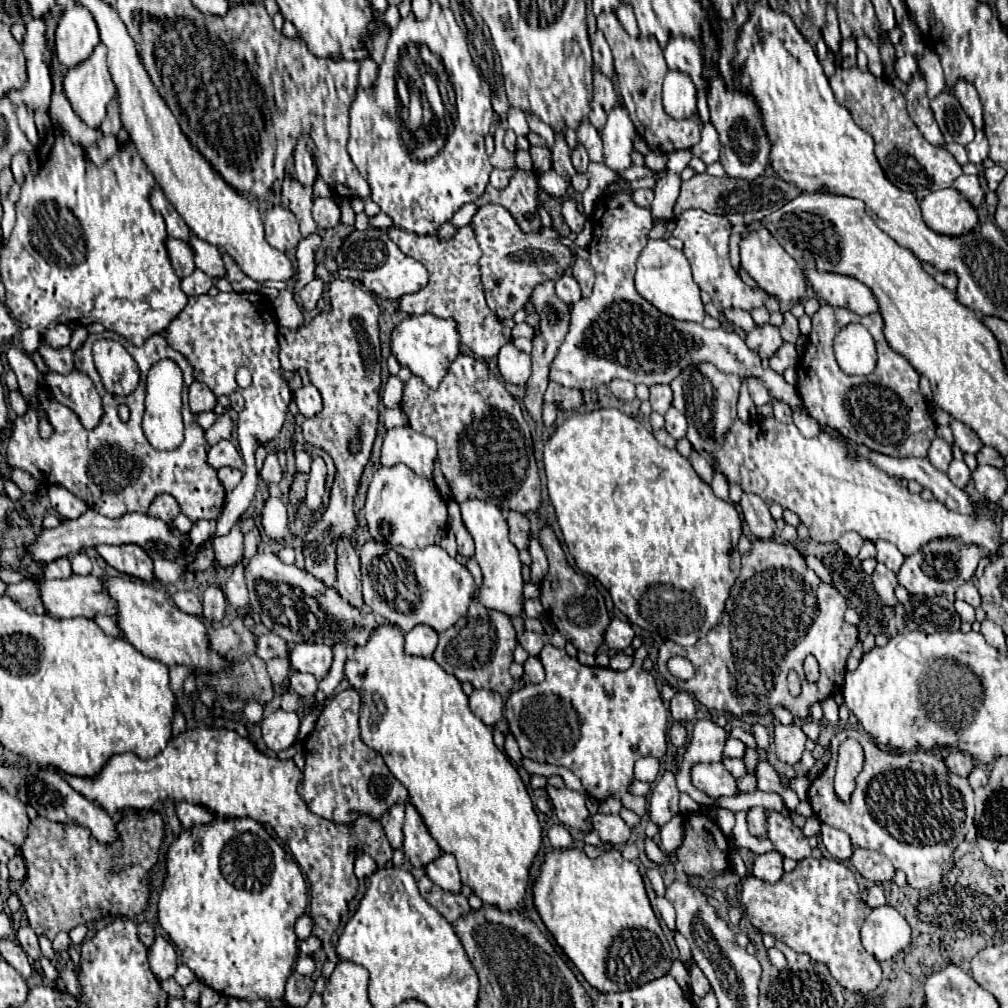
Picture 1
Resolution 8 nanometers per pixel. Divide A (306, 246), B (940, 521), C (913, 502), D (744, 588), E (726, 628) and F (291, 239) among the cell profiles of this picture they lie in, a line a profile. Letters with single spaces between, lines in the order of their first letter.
A
B C
D E
F

